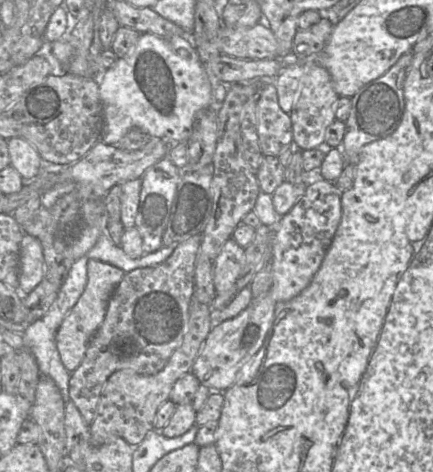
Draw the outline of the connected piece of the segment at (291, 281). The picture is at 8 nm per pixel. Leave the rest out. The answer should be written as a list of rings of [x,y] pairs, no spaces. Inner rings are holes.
[[[318,176],[310,177],[305,192],[292,209],[283,215],[275,227],[271,227],[271,246],[273,251],[273,283],[268,294],[277,302],[285,302],[298,296],[311,282],[319,270],[331,245],[342,217],[341,193],[333,183]]]

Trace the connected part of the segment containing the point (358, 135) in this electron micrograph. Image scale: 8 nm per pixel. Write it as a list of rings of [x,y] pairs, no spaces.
[[[412,51],[403,54],[385,74],[365,84],[351,98],[349,114],[345,121],[345,134],[340,147],[345,163],[354,160],[365,145],[382,139],[397,127],[404,114],[404,82],[412,59]]]

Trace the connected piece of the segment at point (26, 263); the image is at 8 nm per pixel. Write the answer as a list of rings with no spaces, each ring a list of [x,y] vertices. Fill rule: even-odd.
[[[24,233],[20,243],[19,285],[22,295],[29,294],[45,276],[45,261],[37,237]]]

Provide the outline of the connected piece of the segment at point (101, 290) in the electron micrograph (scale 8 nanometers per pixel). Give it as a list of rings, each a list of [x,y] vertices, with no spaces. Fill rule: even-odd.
[[[96,259],[87,262],[87,284],[77,303],[65,316],[56,333],[56,346],[62,364],[72,373],[81,363],[86,349],[102,324],[108,300],[125,273],[118,267]]]

